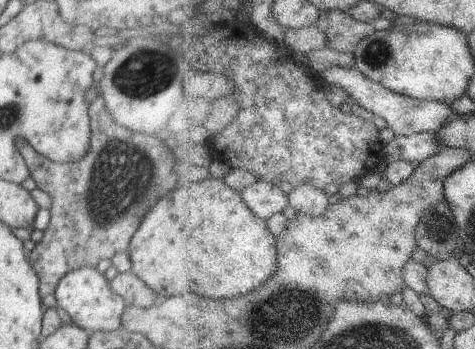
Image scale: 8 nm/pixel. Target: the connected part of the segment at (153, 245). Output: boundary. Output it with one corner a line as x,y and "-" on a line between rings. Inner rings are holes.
208,168
201,182
190,177
185,185
179,185
163,197
163,201
157,201
131,239
129,259
131,271
143,277
145,283
163,297
197,293
215,299
233,299
263,287
276,275
280,246
278,237
269,229
269,221
259,217
249,207
243,193
227,185
221,171

